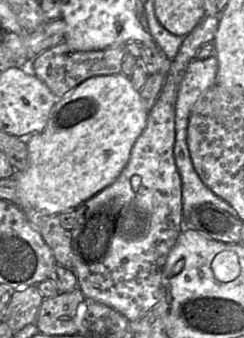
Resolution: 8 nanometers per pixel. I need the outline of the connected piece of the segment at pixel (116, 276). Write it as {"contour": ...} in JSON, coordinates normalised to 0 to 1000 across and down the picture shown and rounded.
{"contour":[[[840,47],[836,56],[811,71],[811,77],[770,104],[754,107],[750,124],[721,169],[701,180],[701,192],[689,216],[676,225],[676,237],[664,254],[664,266],[611,331],[602,370],[590,388],[557,414],[541,435],[533,470],[496,509],[492,521],[455,547],[385,577],[336,607],[316,615],[316,663],[291,689],[295,701],[295,778],[299,805],[320,825],[320,849],[336,858],[344,876],[357,885],[381,885],[414,893],[496,929],[504,929],[529,953],[557,950],[602,929],[627,914],[656,891],[660,849],[664,849],[664,814],[680,781],[684,760],[721,722],[742,683],[758,675],[758,657],[750,648],[746,615],[746,544],[742,524],[725,503],[713,467],[713,423],[717,423],[717,314],[730,287],[730,269],[738,263],[742,243],[758,222],[762,204],[787,178],[799,178],[807,148],[852,124],[873,124],[881,101],[898,74],[898,47]]]}

